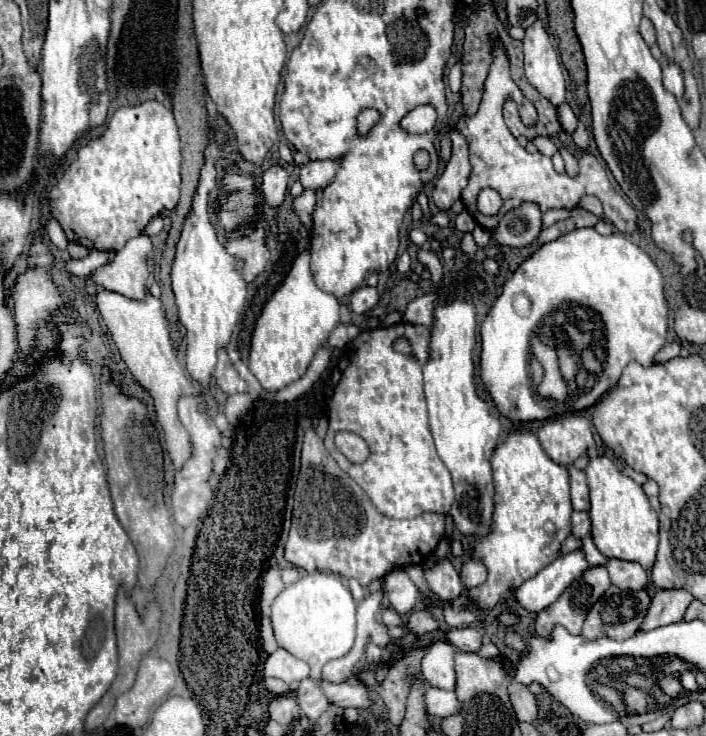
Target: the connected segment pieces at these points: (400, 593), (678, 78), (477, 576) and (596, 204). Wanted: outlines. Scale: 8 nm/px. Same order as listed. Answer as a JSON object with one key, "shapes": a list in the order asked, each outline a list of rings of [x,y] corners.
{"shapes":[[[[392,570],[386,576],[386,590],[388,590],[388,600],[392,604],[392,608],[398,614],[406,614],[414,608],[420,592],[418,588],[412,584],[412,580],[408,578],[408,574],[404,570]]],[[[666,62],[662,72],[664,72],[664,88],[668,88],[668,92],[672,92],[680,100],[680,96],[684,94],[684,78],[680,68],[676,68],[676,64],[672,62]]],[[[466,560],[466,562],[460,566],[460,580],[462,580],[466,586],[482,584],[482,582],[486,580],[486,568],[484,568],[484,564],[480,564],[478,560]]],[[[584,196],[584,198],[580,200],[580,208],[584,208],[584,210],[592,212],[594,216],[602,218],[602,204],[600,204],[600,200],[598,200],[596,196]]]]}

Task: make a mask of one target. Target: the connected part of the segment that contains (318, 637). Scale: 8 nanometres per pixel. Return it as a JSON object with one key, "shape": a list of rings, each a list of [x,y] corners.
{"shape":[[[314,572],[286,586],[274,600],[270,620],[278,644],[308,666],[324,666],[328,660],[350,652],[356,636],[356,604],[344,580],[336,574]]]}

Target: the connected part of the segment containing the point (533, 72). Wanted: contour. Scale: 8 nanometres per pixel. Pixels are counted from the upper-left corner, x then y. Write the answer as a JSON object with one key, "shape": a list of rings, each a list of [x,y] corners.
{"shape":[[[536,20],[526,30],[524,68],[528,82],[542,96],[546,96],[554,106],[564,102],[564,76],[558,62],[558,50],[552,46],[542,20]]]}

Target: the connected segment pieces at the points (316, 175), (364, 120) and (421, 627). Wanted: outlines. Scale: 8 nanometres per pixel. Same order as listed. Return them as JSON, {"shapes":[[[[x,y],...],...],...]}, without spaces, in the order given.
{"shapes":[[[[322,160],[322,162],[308,162],[300,168],[300,174],[308,174],[302,176],[302,186],[310,188],[310,190],[324,190],[332,180],[334,174],[340,166],[340,160]]],[[[364,108],[360,114],[358,114],[358,134],[360,136],[366,136],[370,132],[370,128],[380,120],[380,112],[374,110],[374,108]]],[[[418,610],[410,616],[410,622],[408,622],[408,628],[414,632],[414,634],[426,634],[426,632],[432,632],[438,628],[438,622],[434,620],[434,616],[430,616],[430,610]]]]}

